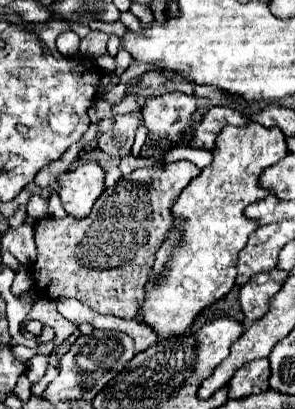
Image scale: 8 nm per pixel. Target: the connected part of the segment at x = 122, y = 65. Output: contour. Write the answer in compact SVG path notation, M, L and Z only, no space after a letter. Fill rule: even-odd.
M120 45L118 53L115 57L116 60L116 70L115 74L120 77L121 74L129 68L129 66L132 64L132 57L126 50L124 50L123 46Z

